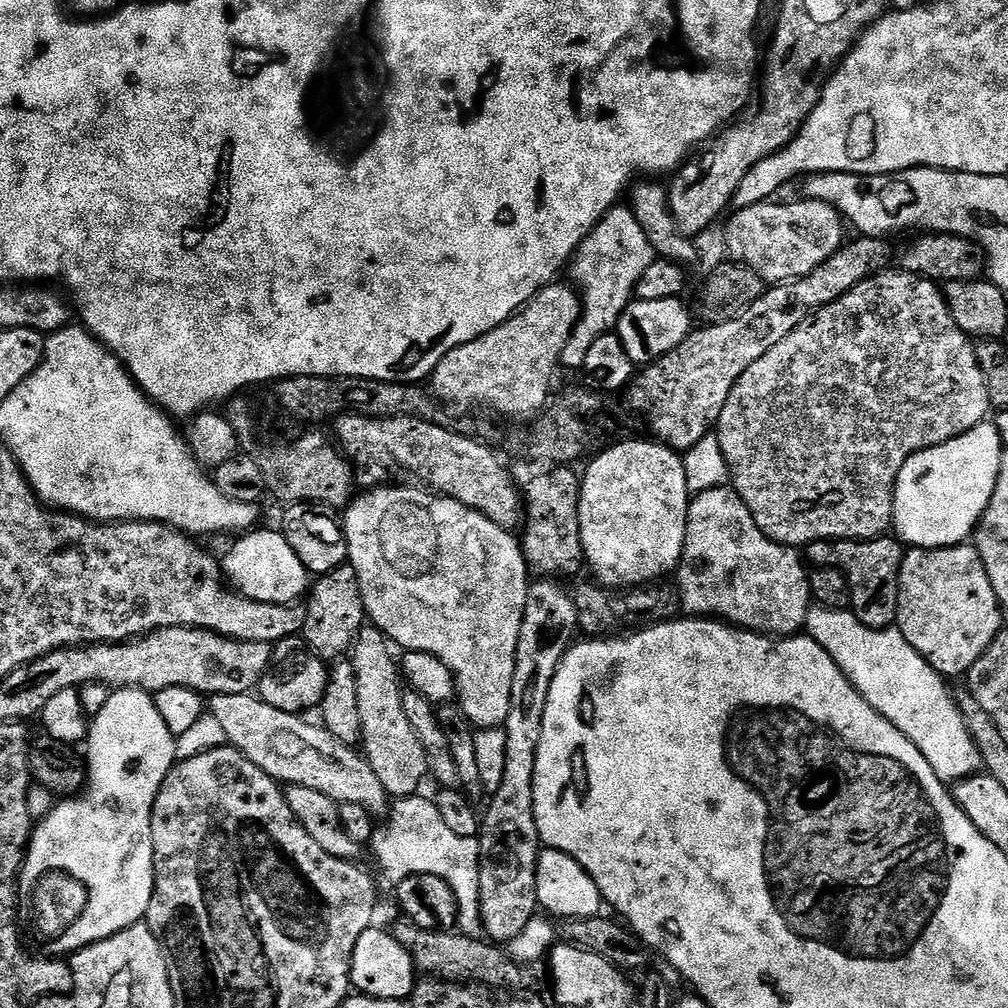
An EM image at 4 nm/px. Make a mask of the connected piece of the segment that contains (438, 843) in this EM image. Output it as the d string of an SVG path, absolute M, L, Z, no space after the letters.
M423 795L406 796L397 799L387 813L388 824L377 827L370 848L376 851L376 860L391 882L399 882L407 876L434 874L442 878L454 890L458 902L459 931L466 936L479 937L482 932L480 922L480 842L475 836L462 838L442 822L435 803L423 800Z

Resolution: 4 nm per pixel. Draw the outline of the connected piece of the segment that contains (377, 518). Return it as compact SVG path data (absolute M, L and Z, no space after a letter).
M420 486L415 487L372 488L361 496L359 493L343 513L344 537L348 543L347 563L358 574L365 617L370 621L371 627L384 633L397 649L400 647L400 650L434 654L450 669L456 677L458 707L469 724L477 729L501 727L510 714L510 690L514 686L514 658L518 650L518 630L522 630L522 610L526 610L526 594L530 583L530 573L528 564L524 561L521 541L517 537L515 540L505 525L490 522L487 514L468 507L460 500L447 494L433 494Z

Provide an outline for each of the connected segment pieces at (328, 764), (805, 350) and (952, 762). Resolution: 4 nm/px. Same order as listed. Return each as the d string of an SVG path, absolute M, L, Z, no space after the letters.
M252 692L211 696L208 710L221 723L227 743L240 742L236 740L244 736L244 744L239 745L240 752L271 780L284 786L297 784L318 790L318 794L326 794L326 798L336 801L337 805L355 802L358 806L366 806L376 818L389 811L390 797L382 782L378 782L378 774L374 774L368 757L353 745L338 742L338 738L325 728L310 726L303 715L274 710L274 706Z
M885 270L858 282L854 290L822 306L814 315L803 320L794 331L786 334L786 338L782 338L778 346L770 346L770 350L766 350L766 354L762 354L758 362L749 366L742 378L736 380L734 390L730 390L730 398L726 398L726 406L722 406L720 421L715 426L714 434L728 467L731 487L736 489L742 502L746 502L754 522L758 522L760 529L774 542L801 546L800 544L812 544L815 540L874 540L883 537L887 533L884 531L893 527L896 475L902 470L906 458L910 458L915 452L950 442L966 434L966 430L984 424L988 412L990 416L991 408L986 378L976 358L976 344L973 337L962 331L958 322L954 322L941 285L935 280L927 280L909 272Z
M813 606L808 609L806 632L834 658L865 702L918 746L922 758L930 762L941 780L964 780L981 771L980 751L966 730L964 715L953 693L948 693L944 685L945 677L935 672L895 627L868 628L851 611L835 612Z

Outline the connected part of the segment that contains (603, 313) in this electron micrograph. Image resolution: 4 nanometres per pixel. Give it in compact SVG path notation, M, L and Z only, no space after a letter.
M617 206L608 211L576 247L570 261L570 280L582 297L582 307L580 320L574 326L560 355L563 367L583 369L590 346L594 346L598 338L609 335L615 329L620 315L632 303L638 278L642 278L649 262L646 230L642 230L638 218L634 218L631 207L628 206Z

